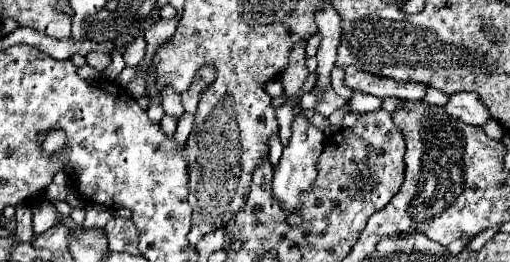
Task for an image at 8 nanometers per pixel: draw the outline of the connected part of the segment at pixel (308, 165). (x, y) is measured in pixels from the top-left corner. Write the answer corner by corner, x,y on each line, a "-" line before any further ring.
297,108
289,146
283,150
283,156
275,166
275,174
273,174
273,196
279,200
283,210
297,212
301,206
299,196
313,188
313,182
317,178
317,160
319,160
319,154
323,152
323,146
325,146
325,134
317,130
313,124
309,124
301,116
301,108

